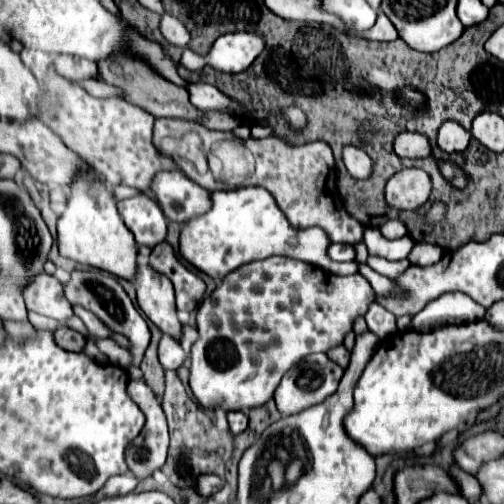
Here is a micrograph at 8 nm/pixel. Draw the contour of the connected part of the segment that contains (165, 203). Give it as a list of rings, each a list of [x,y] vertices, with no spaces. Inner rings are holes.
[[[160,170],[154,174],[150,192],[160,202],[170,222],[184,224],[188,218],[208,210],[208,190],[186,178],[180,170]]]

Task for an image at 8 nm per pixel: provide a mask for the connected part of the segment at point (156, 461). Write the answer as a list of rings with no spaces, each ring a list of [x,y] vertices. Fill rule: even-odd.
[[[130,380],[128,382],[128,394],[132,396],[132,400],[140,406],[140,410],[146,416],[146,426],[142,430],[142,436],[126,450],[126,462],[132,474],[136,474],[136,478],[148,478],[154,470],[158,470],[164,462],[166,462],[166,452],[168,452],[168,426],[166,426],[166,416],[162,410],[160,400],[156,398],[156,394],[152,392],[152,388],[144,382],[144,380]]]

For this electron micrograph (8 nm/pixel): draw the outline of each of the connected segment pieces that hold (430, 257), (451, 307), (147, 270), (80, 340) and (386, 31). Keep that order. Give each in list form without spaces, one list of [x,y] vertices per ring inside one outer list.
[[[416,242],[412,252],[408,254],[408,260],[410,260],[410,264],[416,264],[416,266],[432,266],[442,258],[442,254],[444,252],[440,250],[440,246],[432,246],[432,244],[426,244],[426,242]]]
[[[442,294],[412,318],[410,330],[430,332],[436,326],[474,322],[482,320],[484,312],[486,308],[472,302],[472,298],[468,298],[466,294]]]
[[[140,264],[136,270],[136,300],[140,310],[164,332],[172,334],[174,338],[180,338],[182,324],[176,316],[176,304],[174,304],[174,288],[172,282],[156,272],[148,264]]]
[[[72,328],[54,330],[54,340],[60,348],[70,350],[70,352],[84,352],[84,346],[86,346],[86,338]]]
[[[380,12],[378,14],[378,20],[376,24],[370,28],[370,30],[364,30],[364,32],[358,32],[354,34],[358,38],[364,38],[364,40],[378,40],[378,42],[390,42],[390,40],[396,40],[398,38],[398,32],[396,28],[392,26],[392,22]]]

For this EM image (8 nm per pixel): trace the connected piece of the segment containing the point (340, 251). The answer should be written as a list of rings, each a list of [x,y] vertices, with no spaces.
[[[330,244],[328,246],[328,256],[330,260],[336,260],[336,262],[348,262],[348,260],[354,260],[354,248],[348,244]]]

